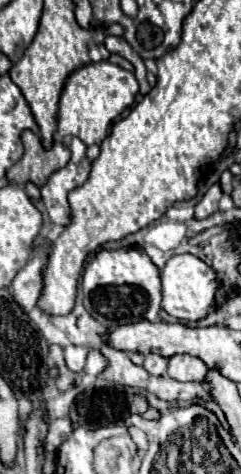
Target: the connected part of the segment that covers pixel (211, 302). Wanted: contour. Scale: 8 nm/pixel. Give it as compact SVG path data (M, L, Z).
M191 254L171 256L161 270L161 282L163 282L161 308L179 320L197 322L215 308L217 276L213 274L213 270L209 270L205 262L201 262L199 258L193 258Z

